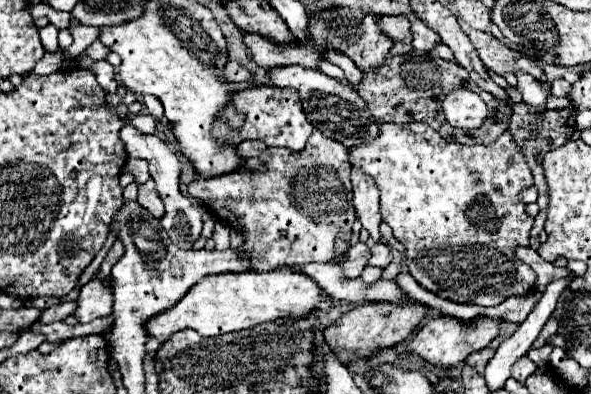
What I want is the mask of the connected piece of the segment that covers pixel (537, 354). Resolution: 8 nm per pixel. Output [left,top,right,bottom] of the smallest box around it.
[527,343,551,369]

